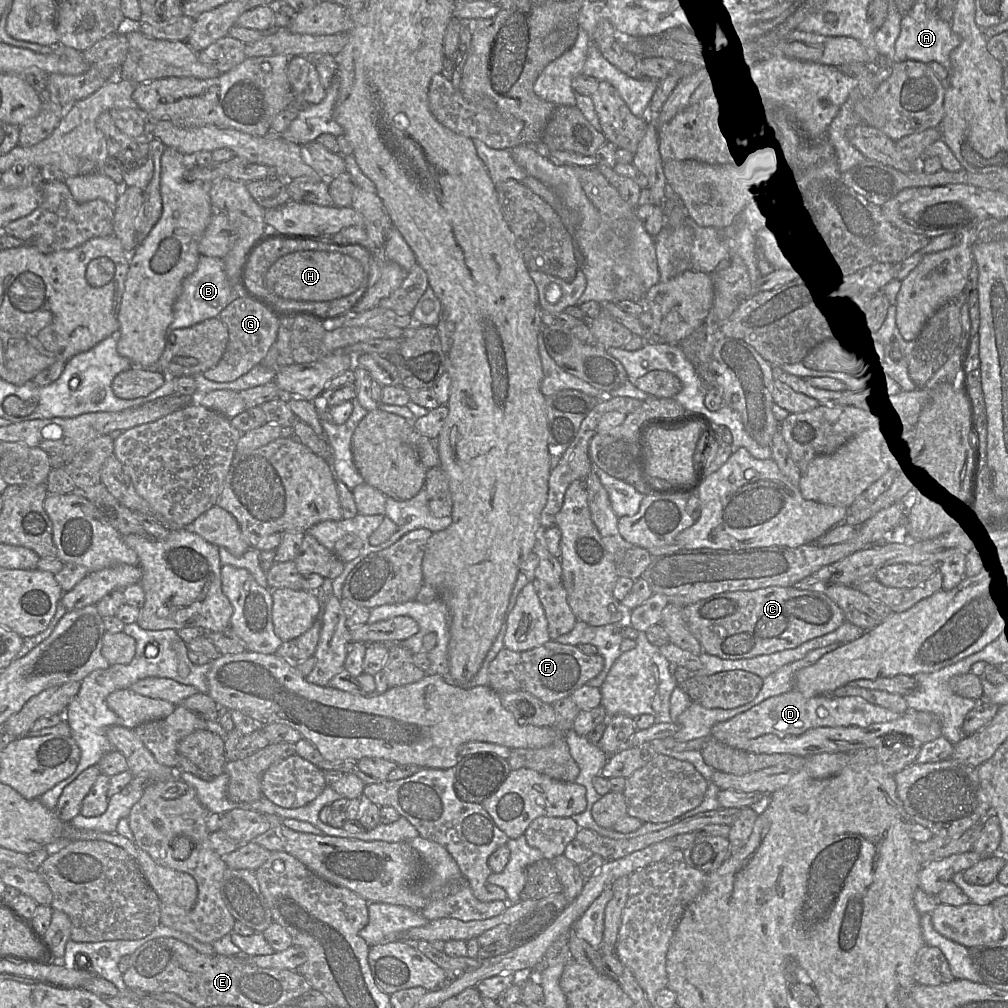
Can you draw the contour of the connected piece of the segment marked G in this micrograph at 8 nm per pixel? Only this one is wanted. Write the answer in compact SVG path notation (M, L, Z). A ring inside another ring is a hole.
M243 296L228 304L218 318L227 327L228 343L217 365L202 374L214 382L231 382L261 363L276 340L279 319L263 305Z

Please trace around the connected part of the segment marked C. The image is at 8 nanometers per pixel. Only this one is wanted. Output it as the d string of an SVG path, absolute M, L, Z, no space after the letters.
M779 586L715 594L684 607L683 611L688 629L701 644L703 652L725 660L750 659L794 649L809 640L835 631L845 621L843 611L826 595Z

